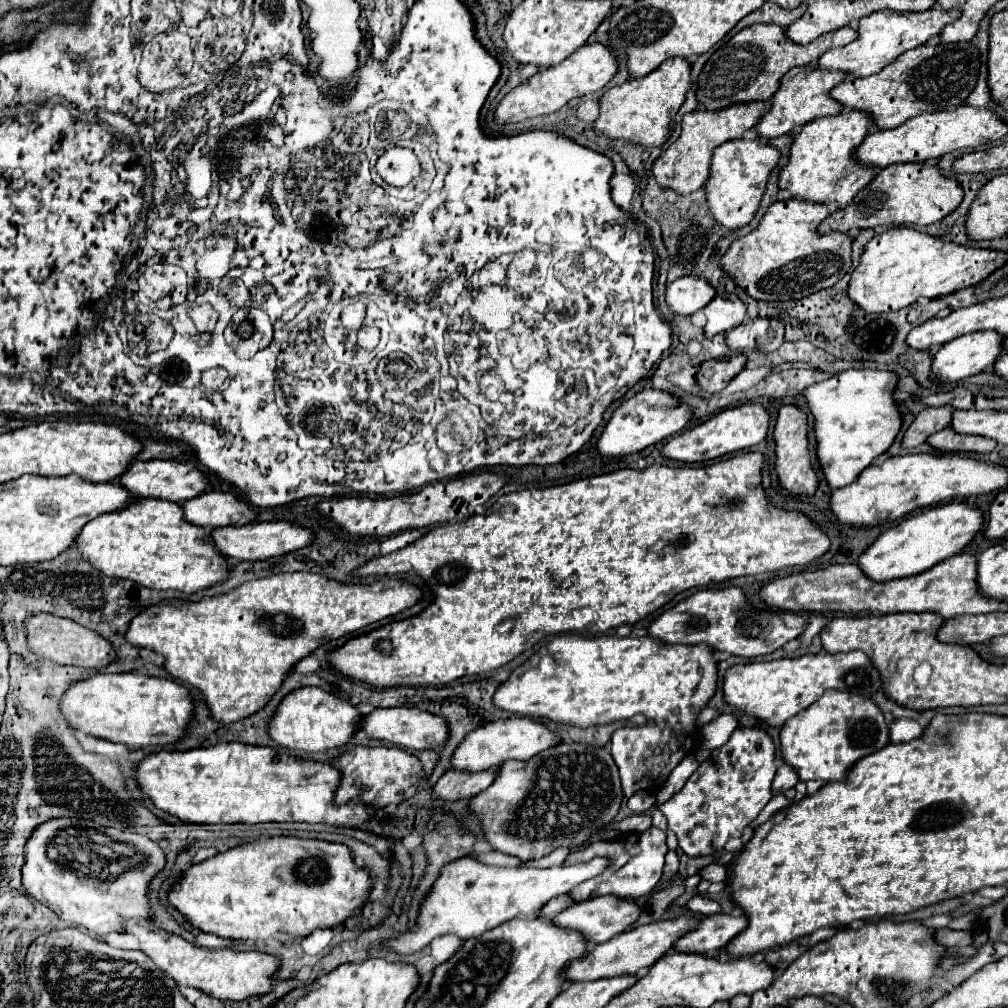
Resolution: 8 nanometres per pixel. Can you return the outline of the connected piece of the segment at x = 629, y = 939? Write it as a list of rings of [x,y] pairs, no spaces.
[[[679,916],[679,918],[669,918],[669,920],[661,920],[661,922],[653,922],[653,924],[645,924],[627,932],[621,932],[613,940],[605,944],[597,944],[593,952],[589,952],[585,958],[575,960],[567,970],[569,982],[599,980],[599,978],[613,978],[619,974],[643,972],[651,968],[651,964],[655,964],[667,952],[671,952],[671,944],[675,944],[675,940],[683,936],[683,932],[691,932],[691,928],[695,928],[695,920],[687,920],[687,916]]]

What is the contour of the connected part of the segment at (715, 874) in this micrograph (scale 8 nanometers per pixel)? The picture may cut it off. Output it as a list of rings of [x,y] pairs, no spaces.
[[[711,864],[711,866],[707,866],[707,868],[703,868],[699,874],[703,874],[703,878],[705,880],[711,880],[711,882],[727,882],[727,872],[725,872],[725,868],[723,866],[719,866],[719,864]]]

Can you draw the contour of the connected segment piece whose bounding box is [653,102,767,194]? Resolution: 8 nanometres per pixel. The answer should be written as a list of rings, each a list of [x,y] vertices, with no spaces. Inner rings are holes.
[[[745,102],[745,104],[727,106],[719,112],[697,110],[697,112],[685,114],[681,136],[653,164],[653,174],[655,174],[657,182],[679,194],[691,194],[691,192],[699,190],[707,182],[713,148],[717,148],[723,142],[741,138],[743,132],[751,130],[765,112],[767,112],[767,102]]]

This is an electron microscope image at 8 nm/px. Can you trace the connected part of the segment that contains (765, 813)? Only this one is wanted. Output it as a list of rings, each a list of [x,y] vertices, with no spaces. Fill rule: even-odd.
[[[784,794],[774,796],[761,811],[759,816],[752,823],[750,823],[749,826],[752,828],[752,830],[754,830],[757,826],[769,820],[769,818],[771,818],[771,816],[773,816],[775,813],[788,807],[792,802],[793,801],[787,799]]]

